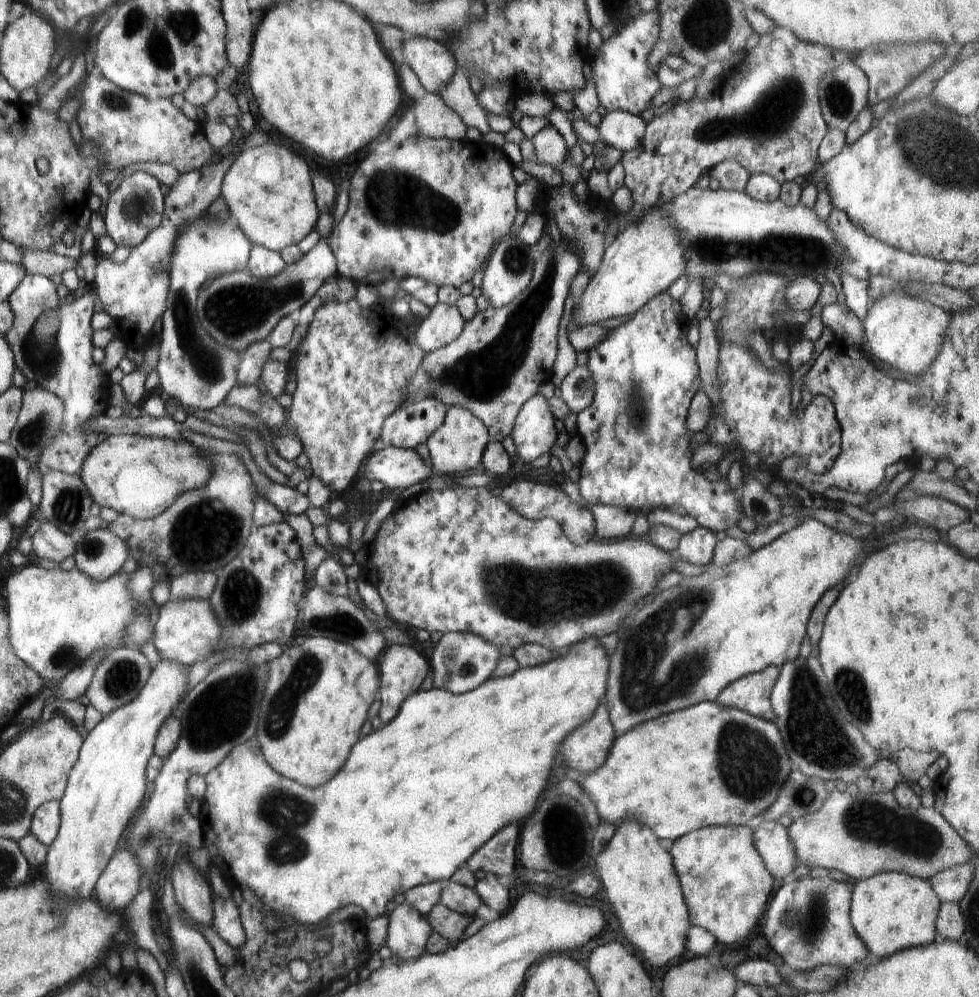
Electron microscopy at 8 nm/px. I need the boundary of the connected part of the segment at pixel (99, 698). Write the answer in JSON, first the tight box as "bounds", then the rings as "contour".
{"bounds":[85,645,151,715],"contour":[[[129,645],[119,647],[110,651],[98,664],[85,695],[100,715],[108,715],[137,698],[149,681],[151,673],[149,661],[140,649]]]}

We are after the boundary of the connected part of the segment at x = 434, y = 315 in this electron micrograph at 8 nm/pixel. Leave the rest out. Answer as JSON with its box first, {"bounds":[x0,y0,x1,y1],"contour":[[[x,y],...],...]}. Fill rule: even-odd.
{"bounds":[415,302,464,354],"contour":[[[438,302],[418,328],[415,327],[417,346],[424,354],[433,352],[458,338],[464,324],[456,306]]]}

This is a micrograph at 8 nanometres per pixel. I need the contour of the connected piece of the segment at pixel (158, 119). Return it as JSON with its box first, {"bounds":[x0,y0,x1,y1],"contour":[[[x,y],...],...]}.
{"bounds":[76,72,220,175],"contour":[[[96,72],[91,74],[87,74],[83,79],[82,83],[77,88],[78,93],[82,99],[81,108],[77,114],[76,121],[80,126],[82,135],[85,139],[92,141],[97,144],[99,150],[101,150],[101,156],[106,160],[106,164],[102,162],[105,168],[102,170],[104,172],[106,169],[124,169],[126,166],[131,166],[132,164],[136,165],[138,163],[163,163],[170,164],[174,166],[180,175],[184,175],[185,173],[190,173],[191,171],[203,168],[205,165],[214,163],[216,160],[220,158],[219,152],[214,151],[212,146],[208,143],[208,140],[205,138],[205,134],[203,132],[202,125],[198,121],[188,120],[186,116],[184,116],[183,112],[178,109],[172,103],[170,97],[162,97],[162,98],[150,98],[144,95],[138,95],[135,93],[130,93],[129,91],[124,91],[122,88],[118,88],[114,86],[114,84],[110,83],[108,79],[104,78],[104,76],[100,75]]]}

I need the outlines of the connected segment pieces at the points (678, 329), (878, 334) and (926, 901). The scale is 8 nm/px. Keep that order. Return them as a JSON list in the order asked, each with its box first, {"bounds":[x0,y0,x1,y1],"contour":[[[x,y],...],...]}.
[{"bounds":[576,293,744,535],"contour":[[[668,293],[658,294],[654,296],[642,309],[634,313],[634,318],[628,320],[622,326],[609,330],[607,338],[603,339],[594,349],[590,350],[588,356],[587,368],[590,370],[591,376],[595,383],[593,402],[585,410],[582,410],[576,416],[577,434],[586,445],[586,454],[580,463],[582,473],[580,474],[580,482],[578,482],[579,494],[588,503],[588,505],[611,505],[632,512],[644,513],[652,508],[667,508],[670,511],[676,511],[678,508],[684,508],[689,516],[696,519],[700,527],[712,529],[717,535],[723,535],[726,529],[733,524],[737,525],[738,521],[744,515],[741,510],[740,493],[732,491],[728,484],[728,480],[723,480],[719,470],[711,470],[708,472],[705,468],[696,469],[690,466],[692,450],[688,446],[688,432],[686,428],[682,428],[682,420],[686,420],[688,406],[694,396],[703,389],[698,375],[698,368],[695,360],[695,349],[691,347],[688,341],[688,331],[691,325],[691,318],[688,318],[682,312],[681,303],[673,300]]]},{"bounds":[862,291,952,376],"contour":[[[901,291],[876,299],[862,322],[865,346],[874,359],[900,372],[921,376],[938,357],[952,314]]]},{"bounds":[849,871,941,958],"contour":[[[887,871],[868,879],[858,879],[852,882],[849,916],[854,931],[867,947],[867,950],[874,952],[878,958],[886,958],[886,956],[896,954],[898,950],[919,948],[938,940],[936,922],[941,904],[928,880],[897,871]]]}]

